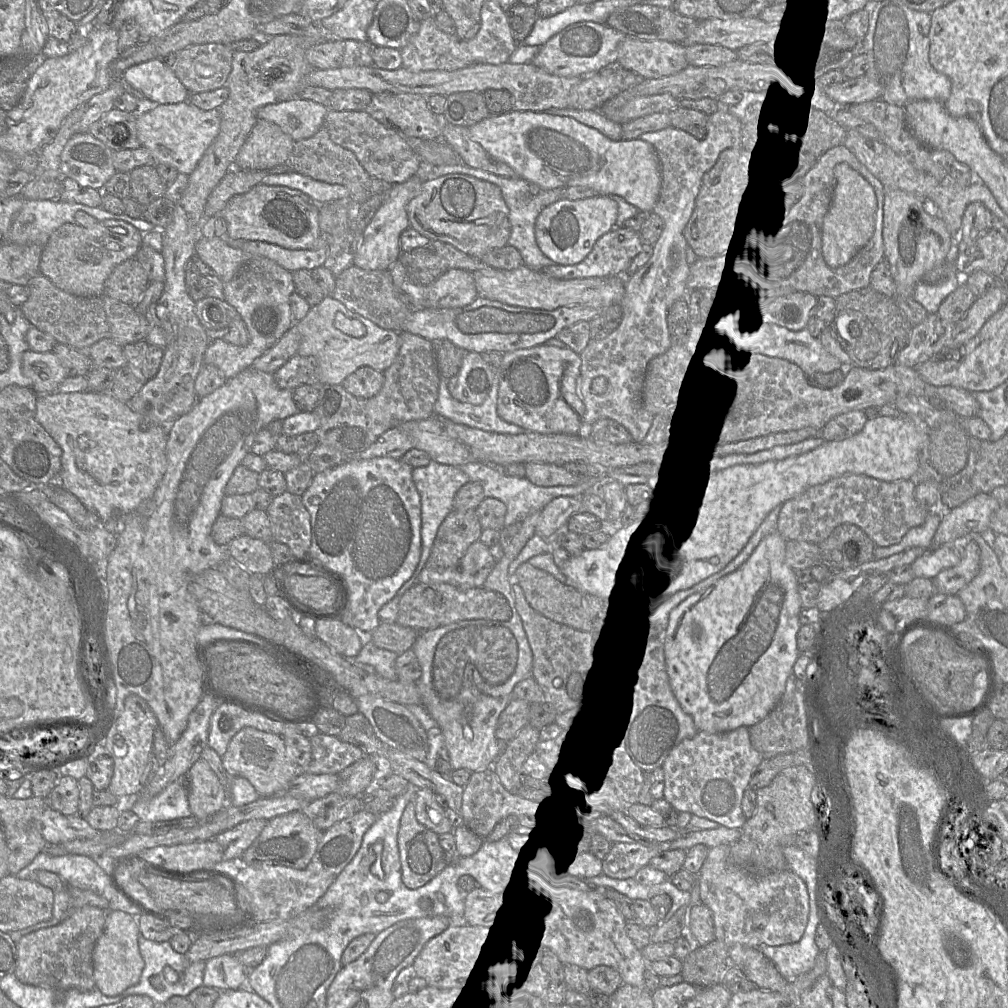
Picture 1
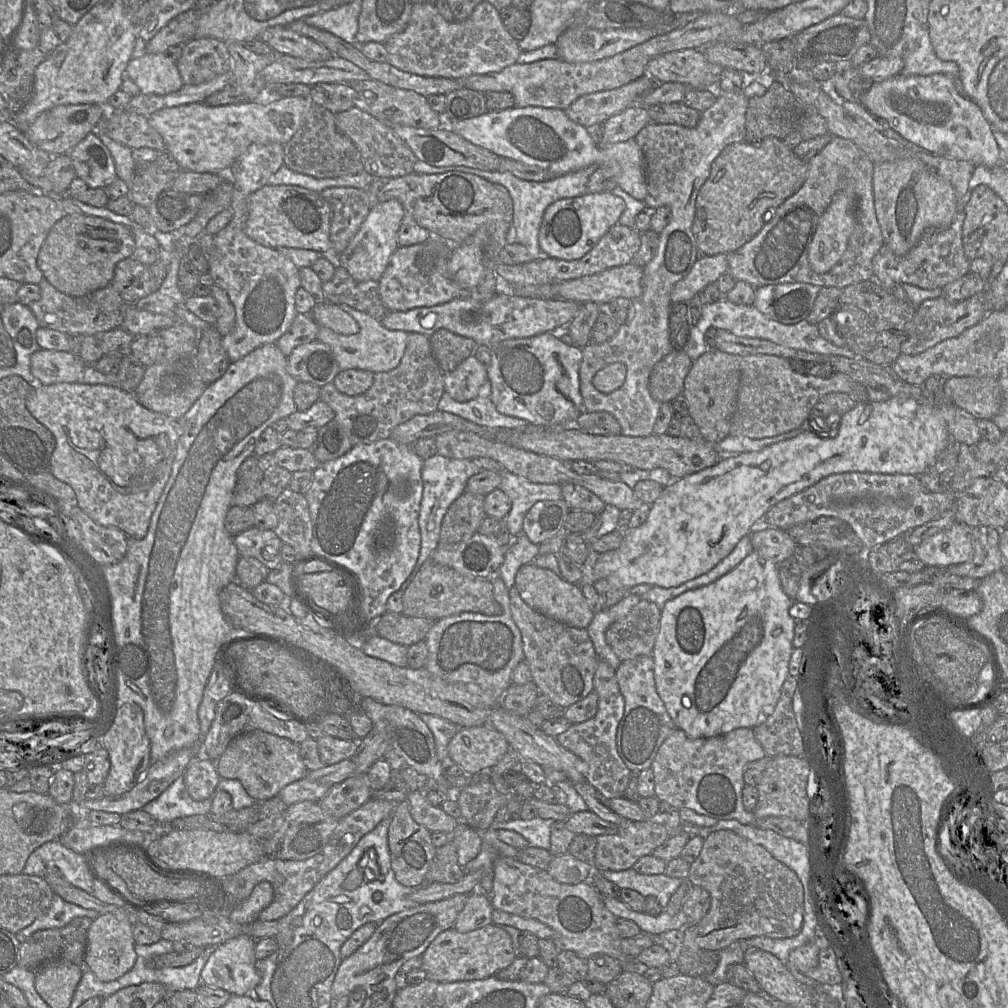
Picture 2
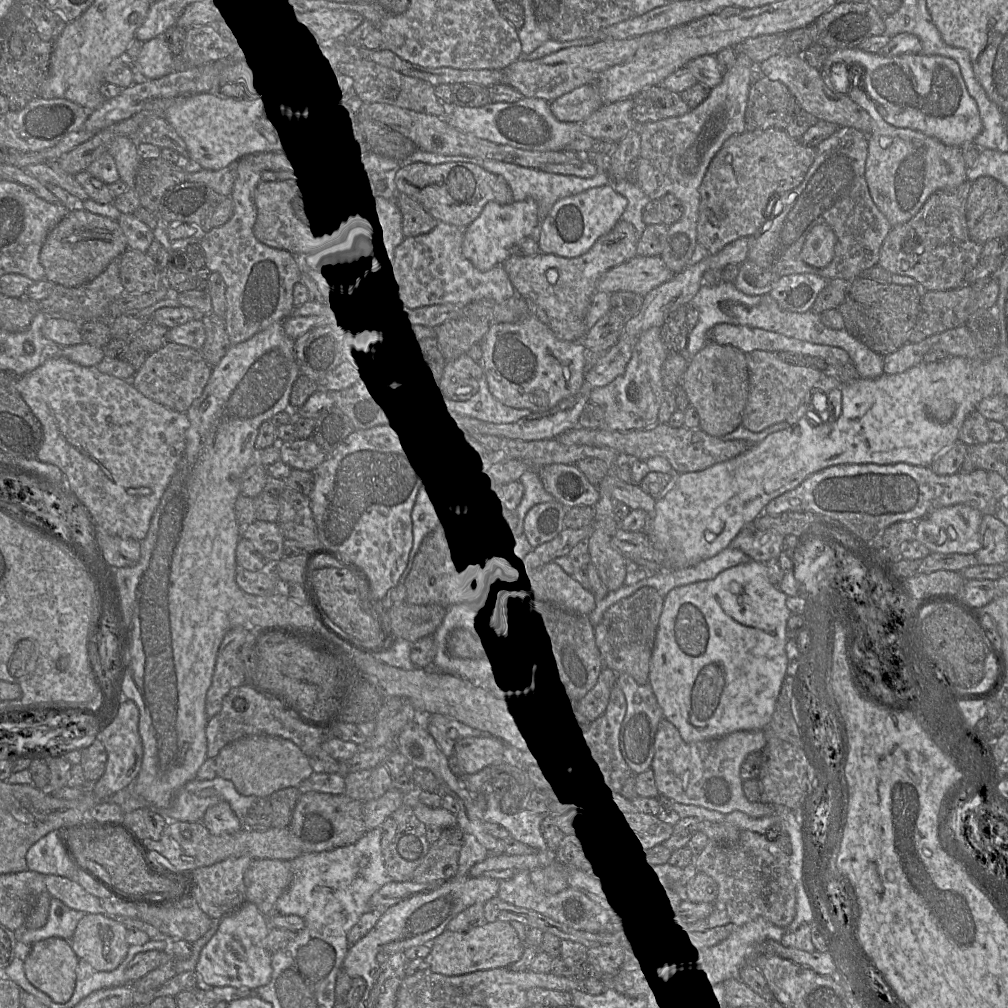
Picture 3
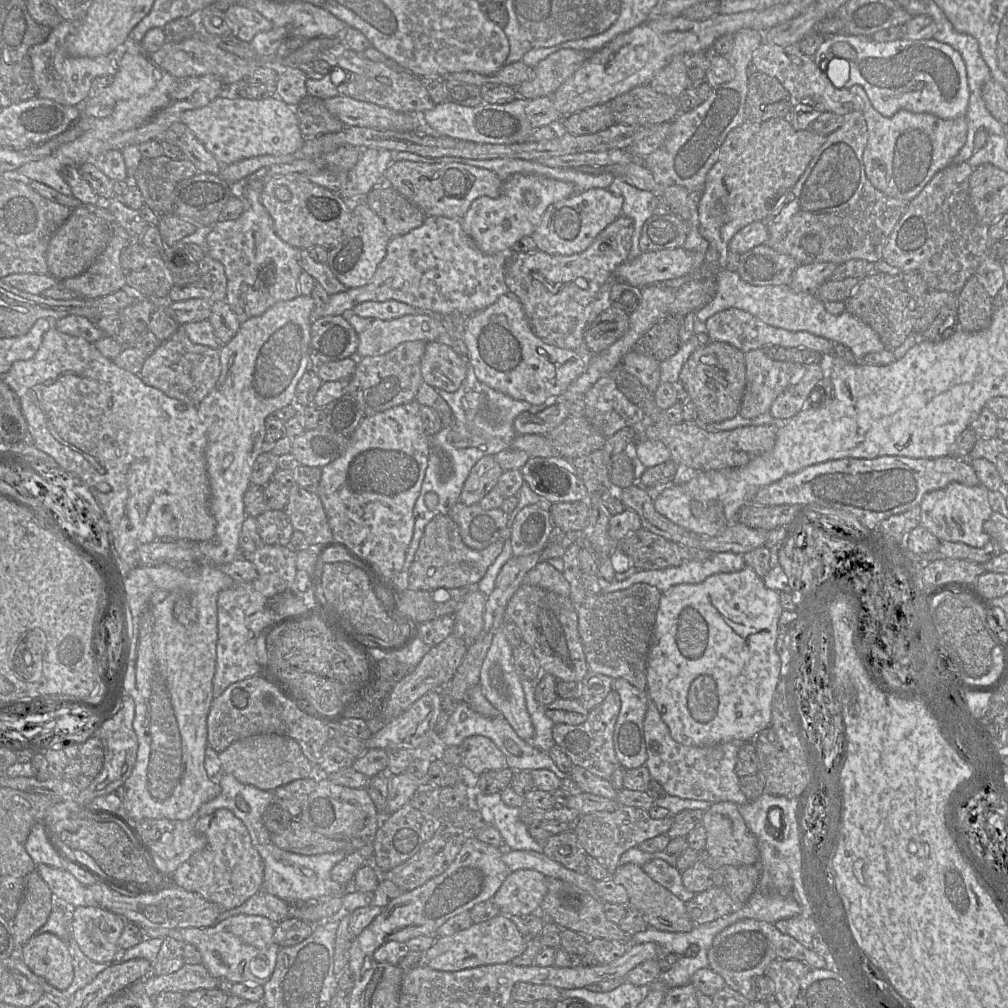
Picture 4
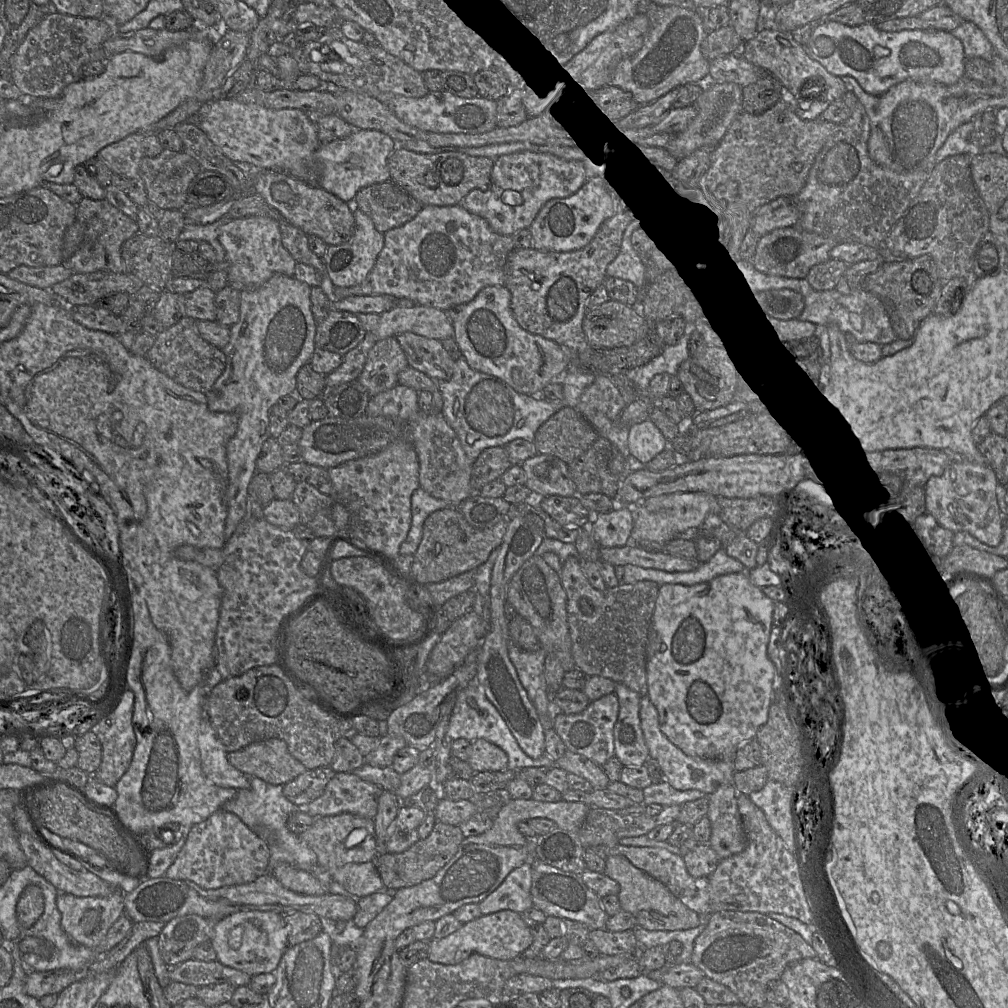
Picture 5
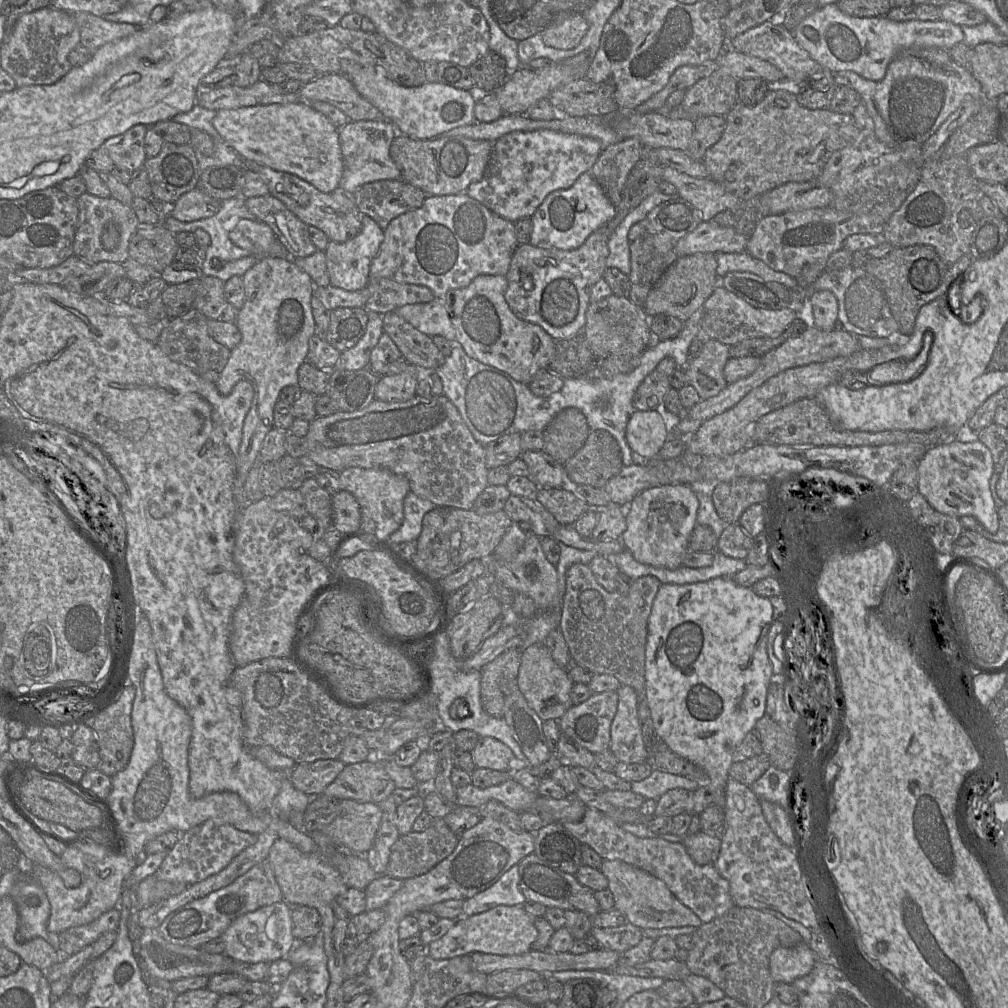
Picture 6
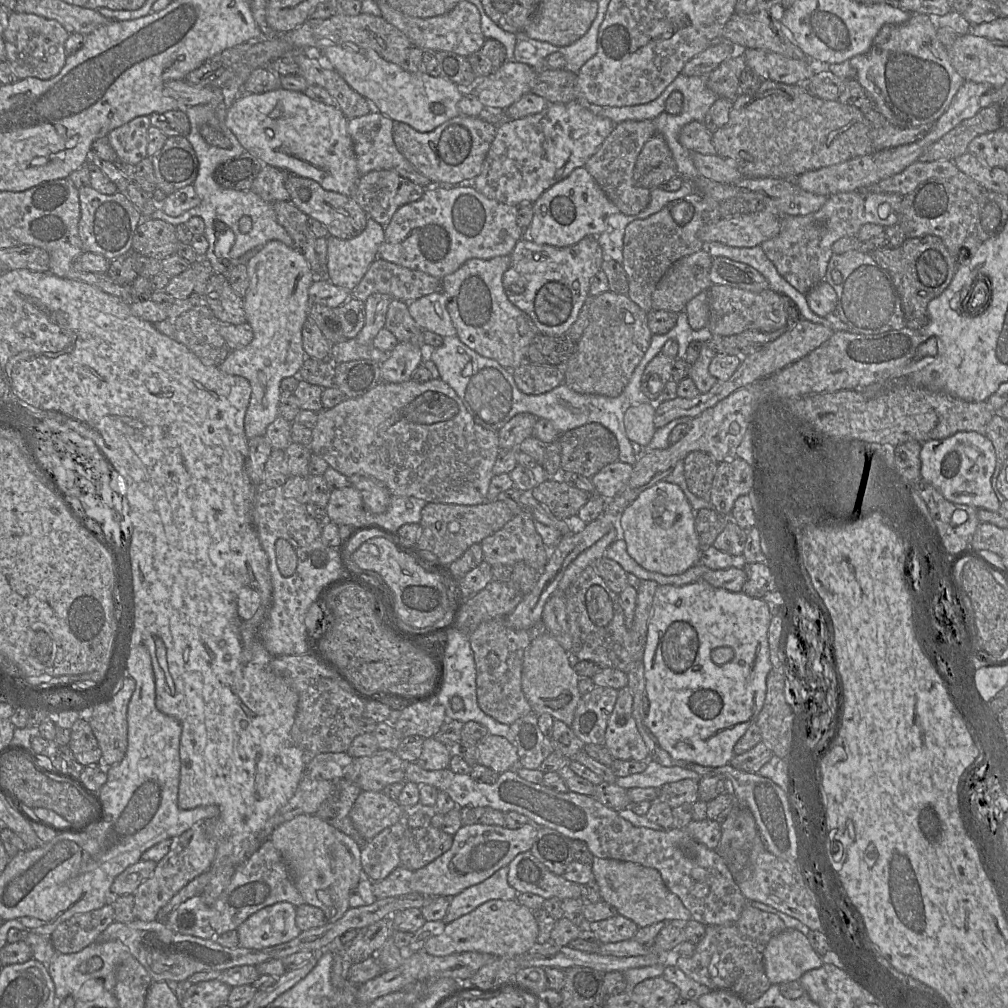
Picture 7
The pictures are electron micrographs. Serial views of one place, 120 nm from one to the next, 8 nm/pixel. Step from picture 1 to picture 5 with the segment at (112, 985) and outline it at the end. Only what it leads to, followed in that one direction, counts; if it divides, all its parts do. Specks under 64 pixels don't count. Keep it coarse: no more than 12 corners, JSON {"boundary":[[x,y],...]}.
{"boundary":[[124,892],[58,893],[61,927],[96,948],[124,914]]}

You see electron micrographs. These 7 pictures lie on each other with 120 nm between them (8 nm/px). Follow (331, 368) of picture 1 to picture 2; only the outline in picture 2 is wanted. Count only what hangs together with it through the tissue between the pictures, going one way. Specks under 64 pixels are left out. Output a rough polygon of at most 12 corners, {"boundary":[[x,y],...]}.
{"boundary":[[342,304],[359,332],[320,326],[316,339],[331,348],[340,371],[396,368],[409,333],[387,329]]}

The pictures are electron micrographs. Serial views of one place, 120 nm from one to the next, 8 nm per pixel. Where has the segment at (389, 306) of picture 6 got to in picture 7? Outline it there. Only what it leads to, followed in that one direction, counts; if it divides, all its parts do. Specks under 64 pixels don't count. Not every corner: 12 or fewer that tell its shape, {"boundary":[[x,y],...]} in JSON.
{"boundary":[[377,257],[351,295],[408,303],[441,279]]}

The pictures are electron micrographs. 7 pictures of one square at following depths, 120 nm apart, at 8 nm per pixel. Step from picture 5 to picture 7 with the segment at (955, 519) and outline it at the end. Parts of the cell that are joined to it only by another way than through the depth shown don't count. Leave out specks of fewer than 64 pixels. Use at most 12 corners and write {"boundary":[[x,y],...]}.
{"boundary":[[980,432],[922,443],[921,477],[997,511],[996,452]]}

